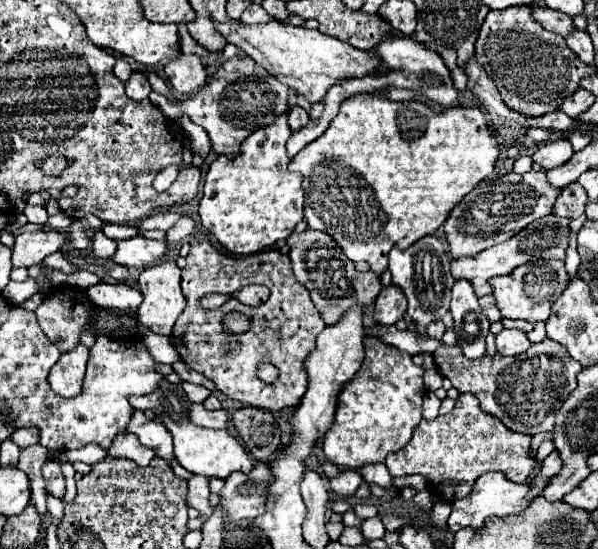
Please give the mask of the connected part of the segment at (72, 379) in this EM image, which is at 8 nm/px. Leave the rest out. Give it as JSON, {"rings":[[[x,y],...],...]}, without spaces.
{"rings":[[[77,345],[73,351],[61,355],[61,359],[49,371],[49,385],[61,397],[75,397],[81,393],[85,365],[87,365],[89,349],[85,345]]]}

